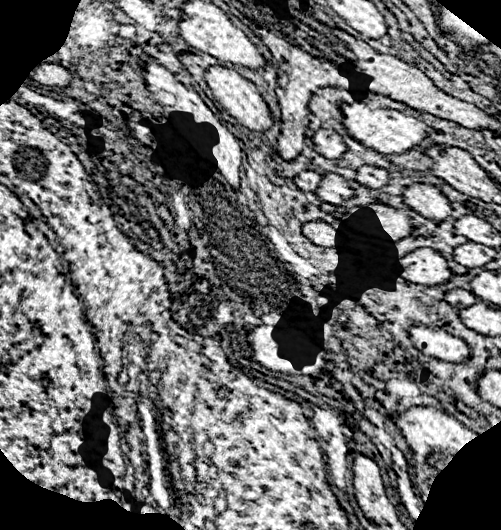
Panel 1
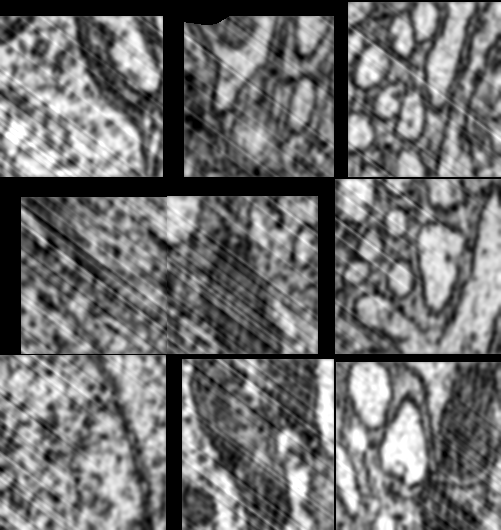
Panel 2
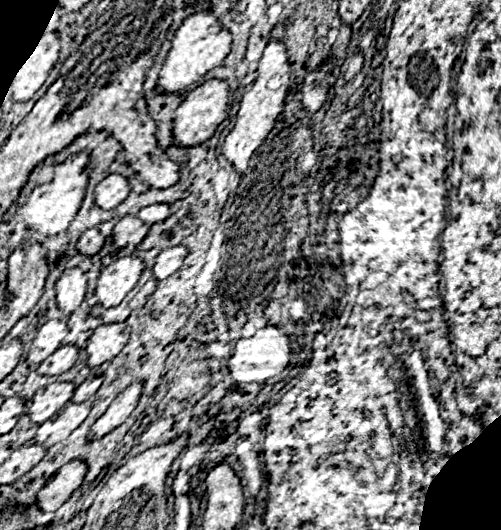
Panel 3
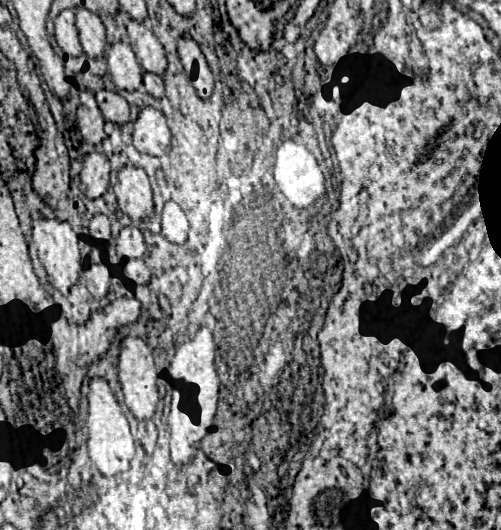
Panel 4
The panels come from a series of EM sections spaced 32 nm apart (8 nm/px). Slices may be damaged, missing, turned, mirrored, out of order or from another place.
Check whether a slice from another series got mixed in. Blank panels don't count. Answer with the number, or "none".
none

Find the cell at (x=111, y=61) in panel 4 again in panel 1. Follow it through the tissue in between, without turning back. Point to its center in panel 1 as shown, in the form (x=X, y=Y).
(x=494, y=285)

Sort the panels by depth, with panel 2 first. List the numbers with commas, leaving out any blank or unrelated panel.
2, 3, 1, 4

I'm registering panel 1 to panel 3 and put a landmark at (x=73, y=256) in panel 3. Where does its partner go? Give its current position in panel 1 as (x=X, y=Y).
(x=397, y=177)

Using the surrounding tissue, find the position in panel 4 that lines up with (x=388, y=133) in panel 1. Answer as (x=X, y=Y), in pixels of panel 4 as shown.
(x=59, y=248)

